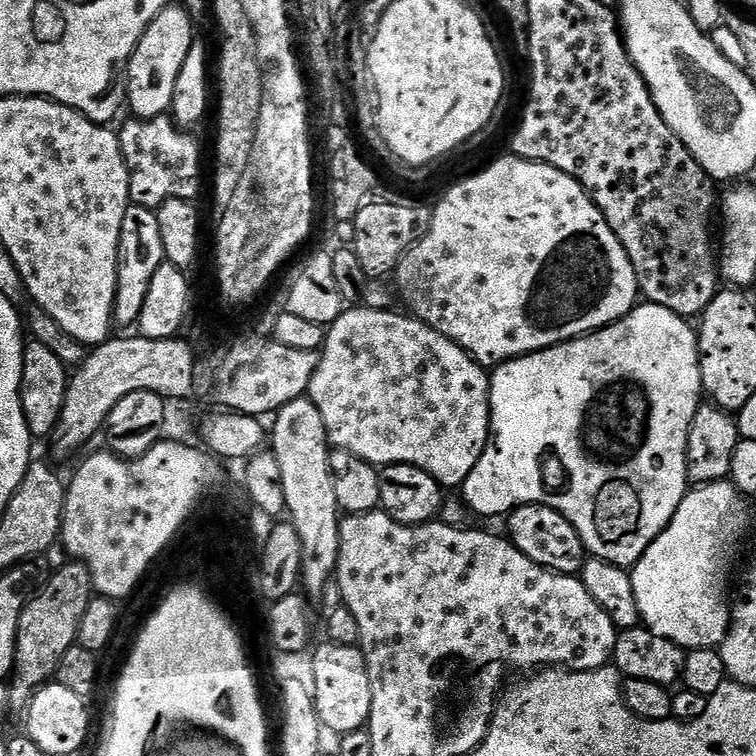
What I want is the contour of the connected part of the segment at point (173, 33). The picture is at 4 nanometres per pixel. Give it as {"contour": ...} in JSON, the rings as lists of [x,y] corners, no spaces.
{"contour":[[[169,6],[153,18],[142,34],[134,54],[128,59],[126,104],[129,109],[132,107],[133,117],[152,120],[156,116],[165,115],[171,109],[174,85],[178,82],[182,62],[186,62],[186,54],[190,54],[192,43],[192,20],[186,9]]]}

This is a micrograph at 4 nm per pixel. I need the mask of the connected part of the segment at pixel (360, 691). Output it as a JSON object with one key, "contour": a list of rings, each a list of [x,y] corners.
{"contour":[[[331,642],[317,643],[312,656],[310,687],[316,701],[316,713],[321,725],[335,734],[353,732],[365,727],[372,709],[370,674],[366,658],[357,646],[342,646]]]}

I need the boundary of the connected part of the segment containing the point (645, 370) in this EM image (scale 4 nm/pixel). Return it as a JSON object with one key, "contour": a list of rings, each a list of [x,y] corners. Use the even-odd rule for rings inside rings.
{"contour":[[[651,302],[637,303],[631,312],[625,314],[621,320],[615,320],[613,324],[607,324],[606,327],[600,328],[597,332],[590,332],[586,336],[577,336],[574,340],[568,340],[565,344],[556,344],[552,348],[543,348],[537,352],[527,352],[525,356],[519,356],[513,360],[508,360],[504,364],[497,364],[490,372],[490,387],[488,389],[488,401],[490,402],[490,439],[486,450],[482,454],[482,458],[478,458],[478,466],[474,466],[474,470],[470,470],[470,474],[465,478],[462,485],[463,503],[466,505],[469,513],[477,512],[480,516],[501,516],[507,517],[515,508],[521,508],[523,504],[545,504],[548,508],[558,510],[558,514],[562,514],[574,526],[574,530],[582,538],[585,549],[595,559],[605,560],[611,564],[617,564],[620,568],[631,569],[632,565],[637,564],[642,558],[642,554],[647,550],[653,542],[658,538],[658,534],[662,534],[662,530],[674,518],[674,514],[678,510],[678,506],[682,502],[684,493],[689,491],[690,481],[688,478],[688,467],[686,466],[686,450],[688,449],[688,435],[690,434],[690,422],[694,418],[694,414],[700,409],[702,403],[702,389],[700,386],[700,342],[698,332],[695,327],[692,328],[685,317],[674,314],[674,310],[666,310],[666,306],[658,306]]]}

